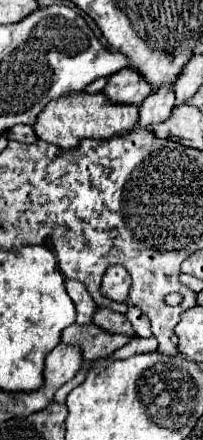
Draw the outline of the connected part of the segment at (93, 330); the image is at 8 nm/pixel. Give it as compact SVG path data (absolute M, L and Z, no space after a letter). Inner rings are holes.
M71 324L69 328L63 330L63 342L79 346L81 352L83 352L83 358L87 362L91 362L95 358L109 356L115 350L123 348L125 344L129 344L131 340L133 340L133 336L109 334L109 332L101 330L101 328L97 328L95 324L89 324L89 326Z

